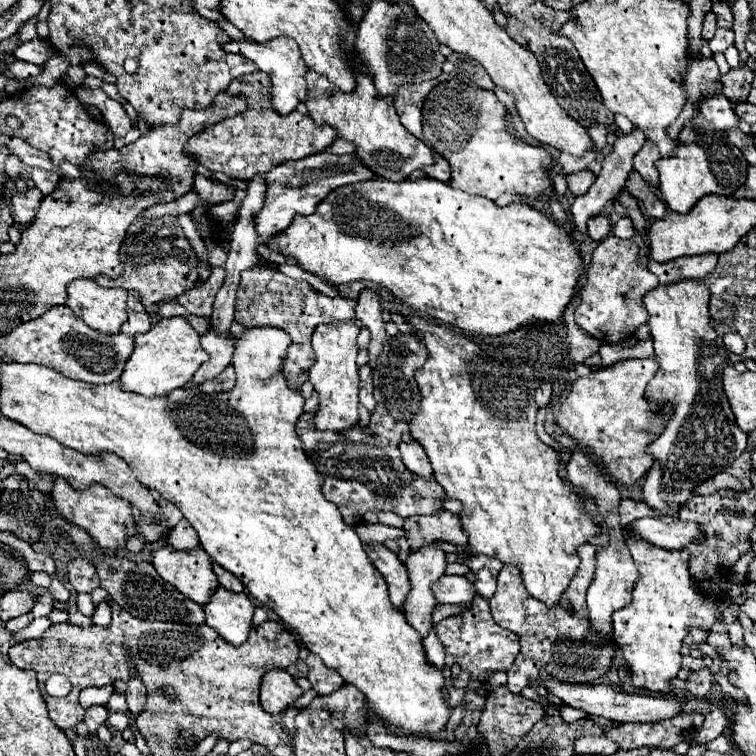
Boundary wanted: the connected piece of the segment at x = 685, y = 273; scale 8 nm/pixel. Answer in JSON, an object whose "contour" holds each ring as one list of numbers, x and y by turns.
{"contour":[[699,255,699,257,685,257,673,259,669,263,653,263,649,261,649,271,659,277,659,283,669,285,683,279,703,281,717,265,717,255]]}

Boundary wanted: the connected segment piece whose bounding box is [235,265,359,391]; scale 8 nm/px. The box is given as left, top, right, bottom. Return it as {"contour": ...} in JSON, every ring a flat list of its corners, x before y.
{"contour":[[255,265,253,269,247,269,241,273,241,285,237,289,237,307,235,307,235,321,241,323,243,327,251,329,251,327,277,327,277,329,283,329,287,331,287,335,291,337,291,345,287,349,287,357,283,359,283,373,285,373,285,379,289,383,289,387,293,391,299,391,301,385,307,381,307,369,313,365,313,349,311,349,311,333,315,331,317,325,321,323,337,323,337,321,353,321,359,325,359,321,355,319,349,319,349,299,343,299,343,297,327,297,323,293,319,293,317,289,313,289,307,281,297,281,297,279,291,279,267,265]]}

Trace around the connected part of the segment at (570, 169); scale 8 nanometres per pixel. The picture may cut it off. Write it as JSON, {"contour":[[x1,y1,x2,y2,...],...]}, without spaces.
{"contour":[[593,147,593,149,584,158,576,158,568,154,568,160,566,158,566,161,563,161,563,170,568,173,574,173,587,169,588,165,595,160,595,150,596,148]]}

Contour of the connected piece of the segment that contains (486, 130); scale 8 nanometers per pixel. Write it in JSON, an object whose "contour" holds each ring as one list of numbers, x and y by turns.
{"contour":[[449,79,441,85,437,85,425,99,423,105,423,139,451,163,451,181,449,185,467,193,483,195,489,199,497,199,501,193,519,193,527,197,537,197,539,193,551,193,551,179,547,175,547,169,553,165,553,157,543,147,531,147,525,143,519,143,511,139,505,133,503,127,503,115,505,105,497,101,497,97,491,91,477,89,473,85,459,83,457,79]]}

